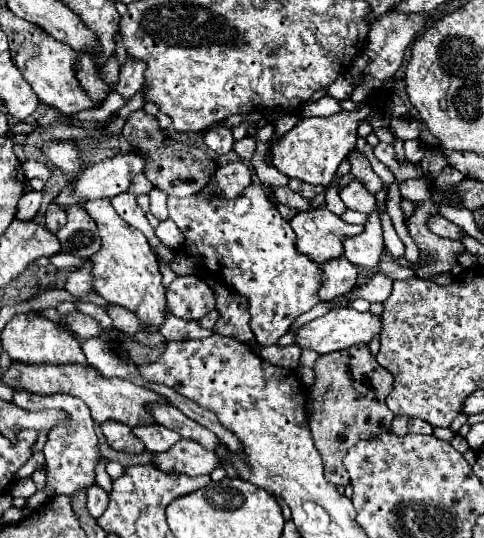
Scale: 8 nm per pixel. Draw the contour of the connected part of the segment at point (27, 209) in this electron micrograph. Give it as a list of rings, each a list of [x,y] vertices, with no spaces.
[[[26,192],[18,204],[18,212],[16,212],[16,218],[20,220],[32,220],[40,208],[40,202],[42,202],[42,196],[44,192]]]

